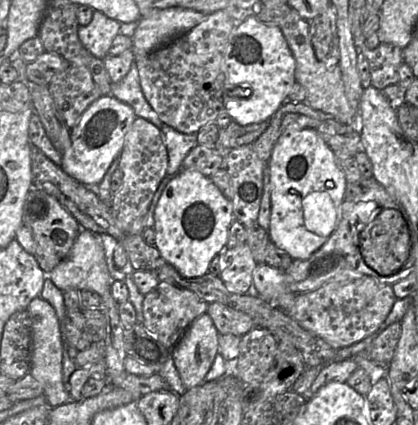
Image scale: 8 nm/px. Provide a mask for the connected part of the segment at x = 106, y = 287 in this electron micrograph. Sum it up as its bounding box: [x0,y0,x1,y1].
[45,229,113,304]

